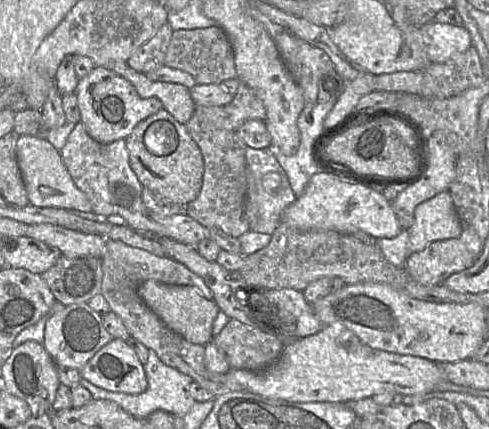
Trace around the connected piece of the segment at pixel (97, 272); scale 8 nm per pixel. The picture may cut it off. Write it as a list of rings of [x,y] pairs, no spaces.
[[[62,255],[54,266],[40,275],[57,302],[63,305],[88,303],[101,293],[102,258]]]

